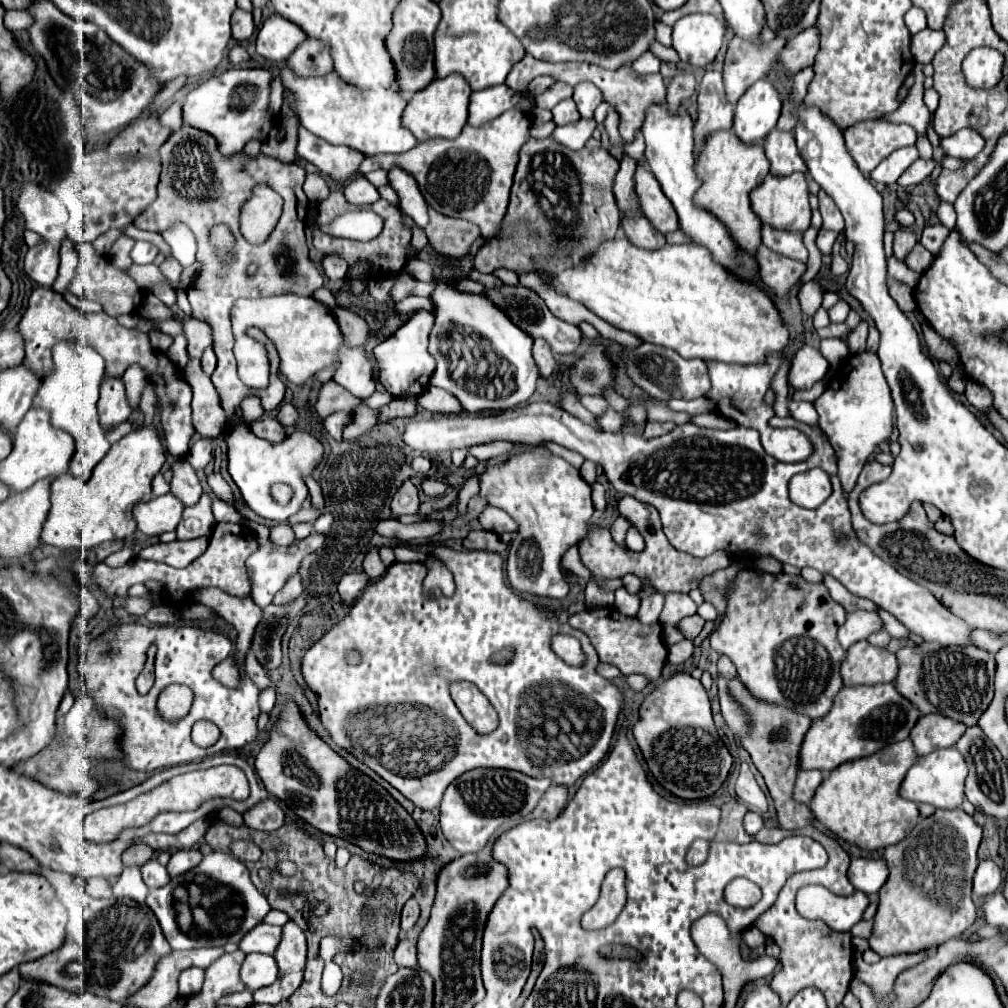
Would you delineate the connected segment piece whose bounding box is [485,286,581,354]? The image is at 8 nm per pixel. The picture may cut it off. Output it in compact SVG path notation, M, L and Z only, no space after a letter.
M503 286L503 288L493 288L493 290L487 290L485 296L489 300L493 300L509 318L515 326L519 326L521 330L525 330L531 338L543 338L553 352L559 352L559 354L569 354L569 352L575 352L581 344L581 330L579 326L573 326L573 324L567 324L559 318L555 318L549 308L545 306L545 302L535 294L535 292L529 292L529 288L525 286Z

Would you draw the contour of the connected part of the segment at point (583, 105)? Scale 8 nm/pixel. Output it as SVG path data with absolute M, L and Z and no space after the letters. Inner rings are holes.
M581 82L575 86L573 100L577 102L581 118L593 118L593 112L603 102L603 96L601 96L601 90L597 86L593 86L589 82Z

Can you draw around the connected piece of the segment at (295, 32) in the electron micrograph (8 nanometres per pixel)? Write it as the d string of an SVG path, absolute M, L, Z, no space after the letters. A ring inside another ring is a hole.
M271 14L259 34L257 34L257 52L279 64L283 60L287 60L291 56L291 52L305 40L305 32L301 28L297 28L297 24L291 24L289 20L285 20L279 14Z

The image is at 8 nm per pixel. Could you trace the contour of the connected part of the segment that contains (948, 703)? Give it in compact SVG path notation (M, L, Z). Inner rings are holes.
M923 642L897 650L899 674L895 678L897 692L907 698L921 714L943 714L965 726L977 724L981 714L993 700L995 658L977 646L941 646Z

